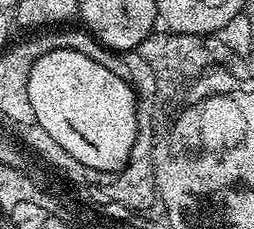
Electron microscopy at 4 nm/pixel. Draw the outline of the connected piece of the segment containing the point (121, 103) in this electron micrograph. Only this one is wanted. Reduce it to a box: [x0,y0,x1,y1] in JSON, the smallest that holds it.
[28,48,138,174]

